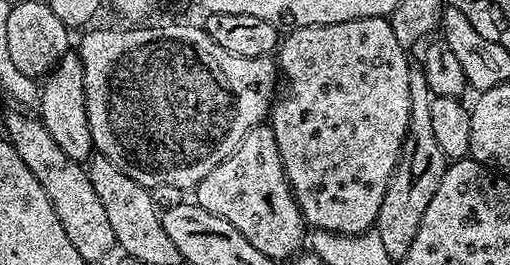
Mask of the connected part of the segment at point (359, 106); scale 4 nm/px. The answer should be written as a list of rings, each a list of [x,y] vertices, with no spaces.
[[[383,16],[354,18],[350,22],[293,28],[281,39],[278,45],[278,68],[283,79],[284,76],[288,79],[288,93],[285,96],[283,93],[273,103],[270,126],[274,130],[274,138],[278,142],[278,154],[282,158],[284,173],[292,188],[296,205],[300,207],[300,212],[304,215],[305,225],[321,232],[337,232],[343,236],[359,236],[361,232],[367,232],[375,225],[378,218],[378,206],[382,206],[382,198],[386,194],[388,179],[394,174],[396,164],[400,161],[400,151],[410,126],[410,110],[412,109],[410,78],[413,69],[408,68],[408,56],[404,52],[407,52],[405,45],[400,44],[397,36],[394,35],[391,19]]]

